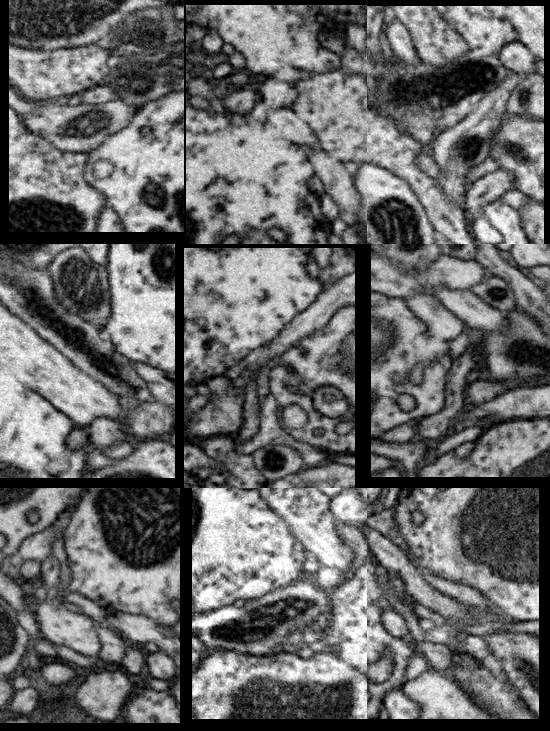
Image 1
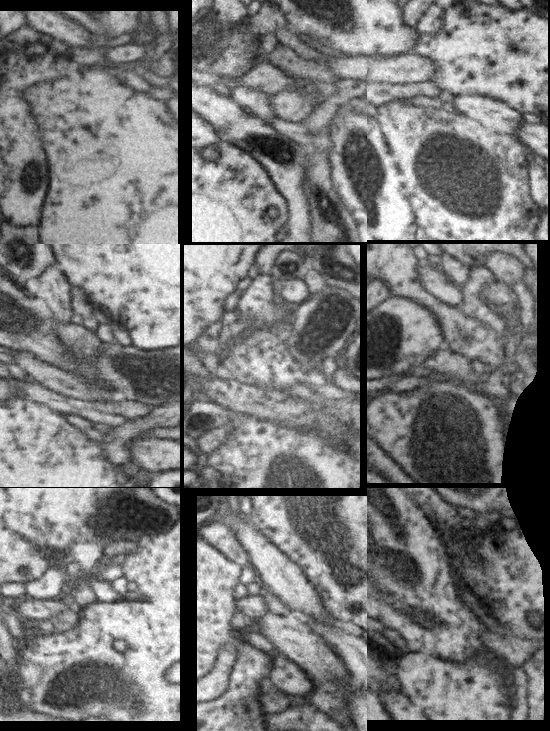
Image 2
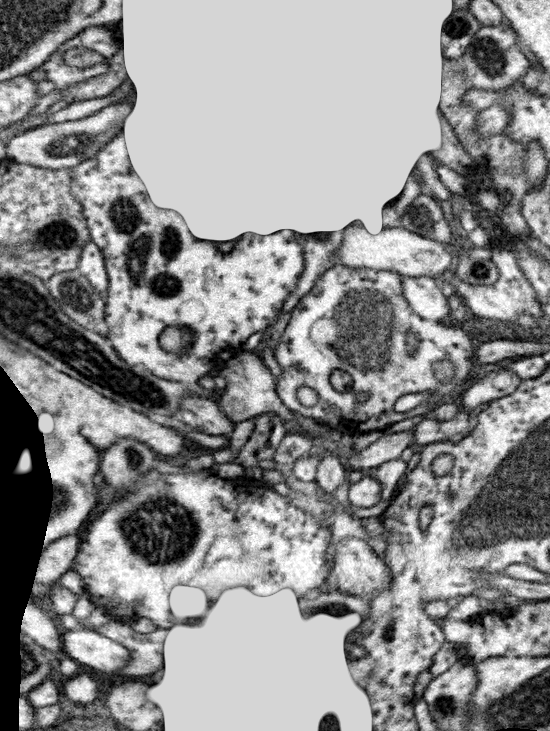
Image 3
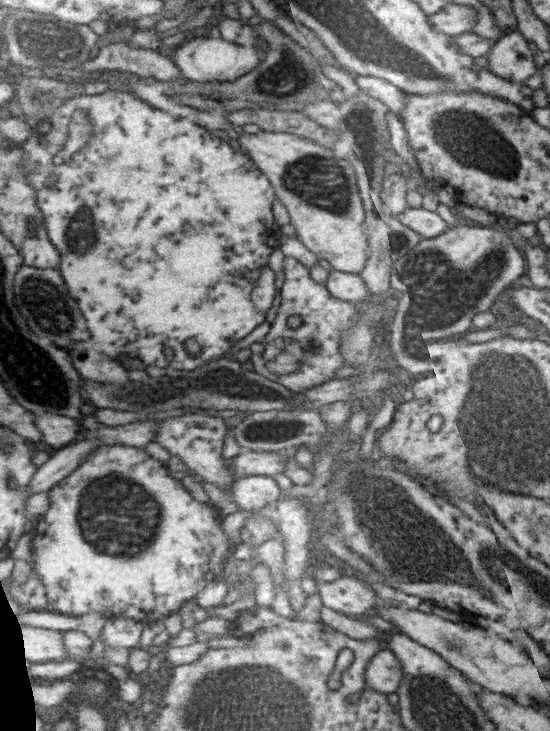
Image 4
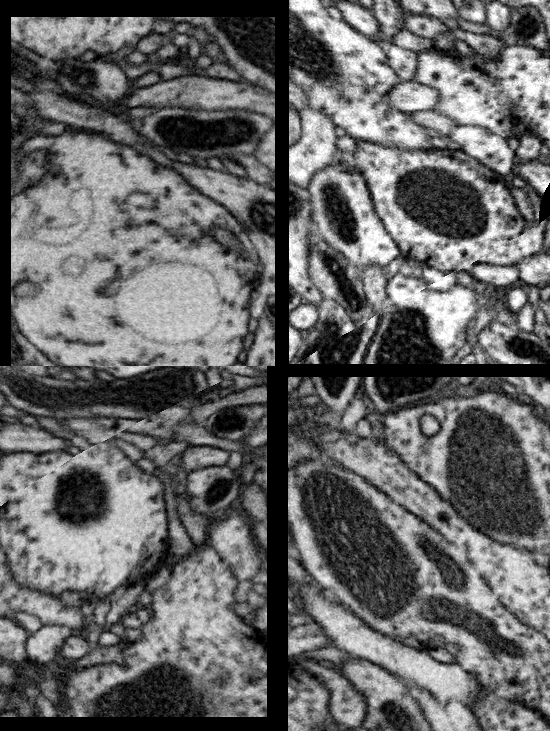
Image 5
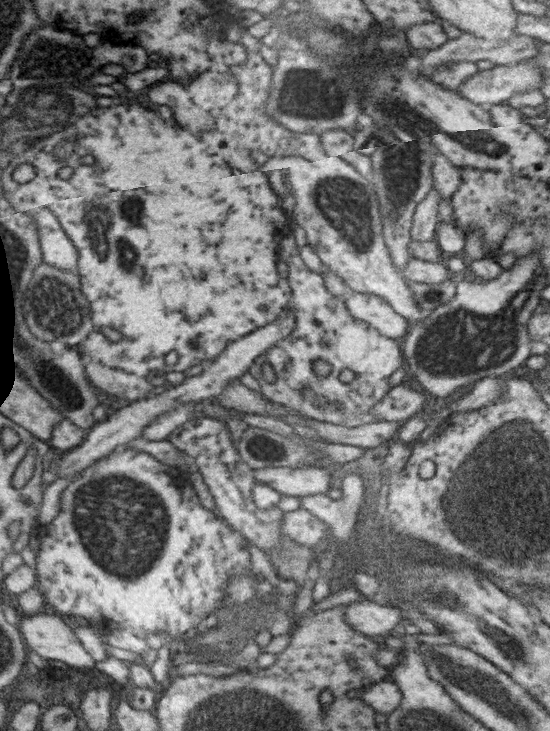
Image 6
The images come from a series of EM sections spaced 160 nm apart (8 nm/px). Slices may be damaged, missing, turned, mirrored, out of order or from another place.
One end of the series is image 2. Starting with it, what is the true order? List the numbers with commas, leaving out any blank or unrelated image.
2, 5, 4, 6, 1, 3

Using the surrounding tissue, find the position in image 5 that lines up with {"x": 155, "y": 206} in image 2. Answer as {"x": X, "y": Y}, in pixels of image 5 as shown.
{"x": 130, "y": 259}

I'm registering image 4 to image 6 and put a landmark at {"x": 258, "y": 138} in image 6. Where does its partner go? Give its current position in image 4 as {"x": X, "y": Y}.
{"x": 266, "y": 118}

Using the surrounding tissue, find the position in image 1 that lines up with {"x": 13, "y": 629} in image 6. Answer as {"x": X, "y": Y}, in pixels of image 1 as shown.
{"x": 11, "y": 606}

